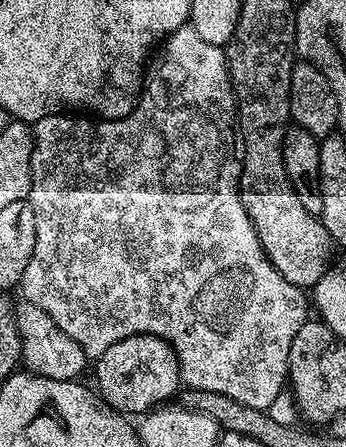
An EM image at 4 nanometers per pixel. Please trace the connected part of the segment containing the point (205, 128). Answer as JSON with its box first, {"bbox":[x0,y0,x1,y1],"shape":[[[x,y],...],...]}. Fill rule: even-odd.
{"bbox":[18,23,310,411],"shape":[[[189,23],[174,30],[151,58],[142,82],[140,100],[130,115],[117,121],[106,121],[89,119],[84,115],[55,113],[46,115],[46,119],[35,121],[32,186],[27,200],[34,211],[34,255],[30,255],[26,271],[22,271],[18,289],[19,292],[24,292],[23,300],[34,303],[34,307],[42,307],[42,311],[46,311],[46,315],[50,315],[50,319],[54,319],[54,323],[58,323],[58,327],[62,327],[62,331],[66,331],[66,335],[74,339],[74,343],[84,348],[85,358],[101,357],[106,347],[139,333],[161,337],[176,352],[176,358],[180,361],[180,379],[187,388],[214,391],[214,395],[226,395],[237,403],[246,403],[246,407],[266,411],[274,399],[285,392],[290,343],[294,343],[298,327],[302,327],[302,323],[309,320],[310,301],[305,290],[294,283],[286,283],[286,279],[278,275],[274,263],[270,263],[258,239],[258,231],[254,229],[250,215],[246,215],[246,207],[242,207],[241,158],[234,144],[234,122],[237,117],[236,97],[232,94],[232,81],[228,78],[228,58],[225,50],[206,43]]]}

